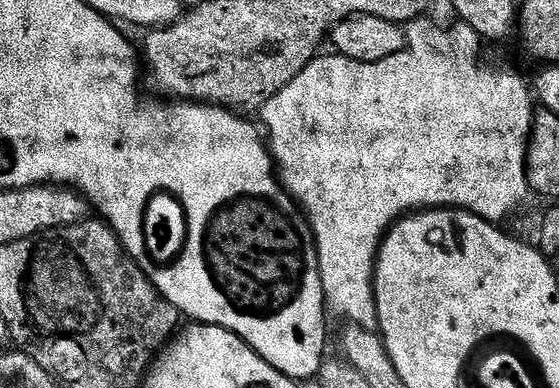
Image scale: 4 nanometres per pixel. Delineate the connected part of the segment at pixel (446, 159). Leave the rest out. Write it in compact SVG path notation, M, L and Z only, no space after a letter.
M418 19L408 22L404 26L404 33L405 48L379 62L357 62L340 55L314 57L310 65L303 67L303 71L299 71L299 75L295 75L295 79L291 79L291 83L287 83L287 87L283 87L283 91L279 91L279 95L271 98L259 111L262 121L260 124L267 134L269 152L273 154L273 164L279 170L279 180L286 193L297 202L313 232L326 302L332 308L334 305L346 317L346 322L361 325L365 329L373 329L377 323L373 269L377 266L377 251L381 247L381 241L394 221L406 216L410 211L446 208L466 209L479 215L484 221L501 223L504 222L504 217L512 209L519 208L524 203L525 196L530 196L531 193L525 170L529 134L533 132L535 112L535 97L530 86L528 89L524 79L509 69L492 69L481 58L482 37L467 24L458 23L450 30L445 30L429 19Z

